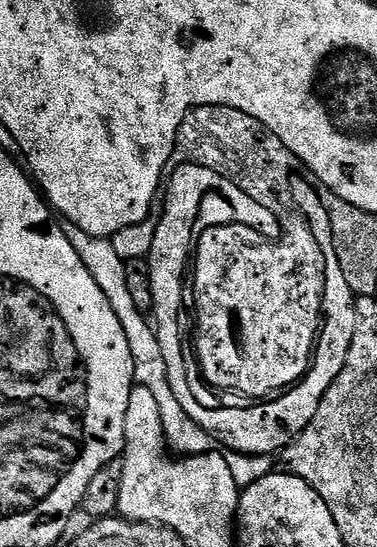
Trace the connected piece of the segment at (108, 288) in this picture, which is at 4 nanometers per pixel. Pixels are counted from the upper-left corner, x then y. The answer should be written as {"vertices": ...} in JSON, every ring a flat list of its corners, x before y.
{"vertices":[[71,223,64,225,65,236,75,246,83,266,99,282,99,290,111,302,111,310,123,322,123,334,127,334,127,346,131,346,131,358,133,359,133,378,140,387,151,390,155,402,159,402,159,414,163,418,165,430,165,443,170,449,173,448,182,457,201,456,204,452,218,451,219,445,216,438,207,430,203,430,192,418,179,406,179,398,175,398,175,390,171,390,171,382,167,374,167,362,163,362,163,350,159,350,159,338,154,325,141,313,137,300,133,297,133,288,129,285,129,272,127,262,115,254,115,246,112,239,103,236,92,236,87,230,79,230,79,226]]}

